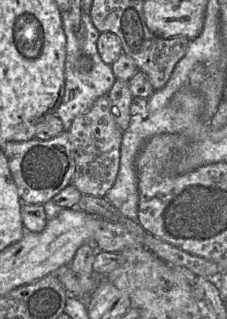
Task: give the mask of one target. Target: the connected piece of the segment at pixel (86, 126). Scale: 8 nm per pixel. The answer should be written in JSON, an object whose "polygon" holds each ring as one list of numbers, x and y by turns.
{"polygon":[[108,94,100,96,85,113,77,116,68,131,75,163,72,183,82,194,105,197,120,168,123,133,116,125]]}

